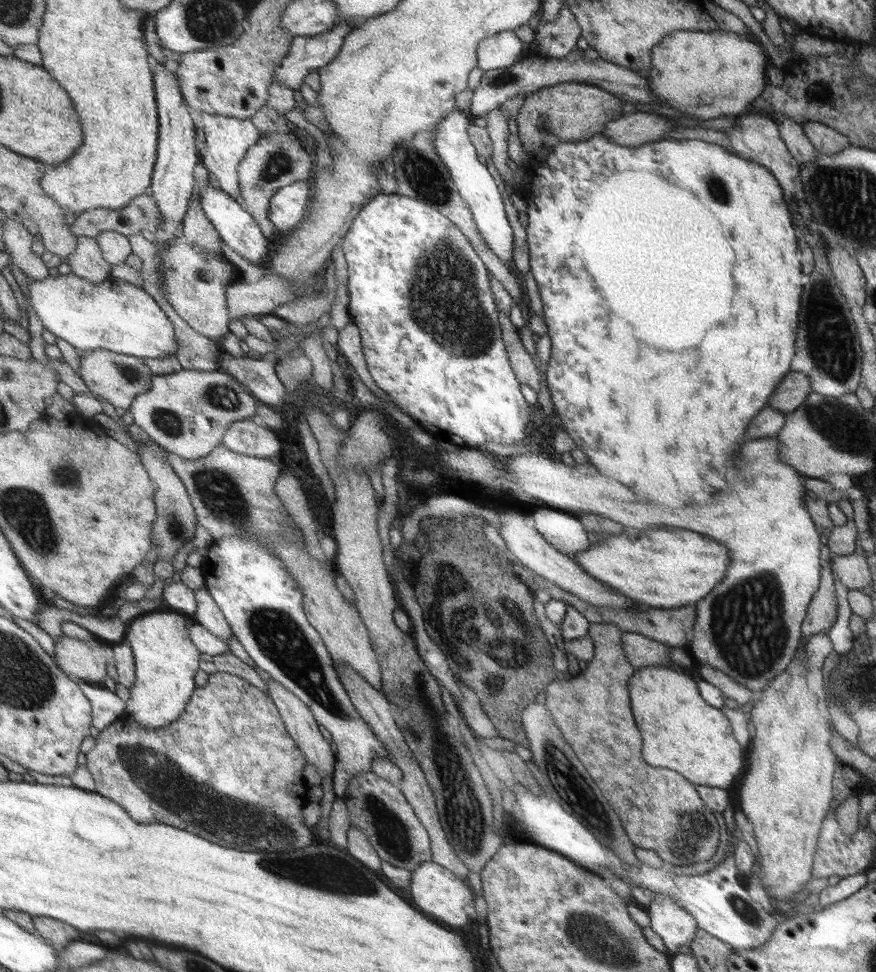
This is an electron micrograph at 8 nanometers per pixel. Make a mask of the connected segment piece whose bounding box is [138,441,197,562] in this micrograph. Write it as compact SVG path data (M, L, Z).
M154 441L143 443L144 446L138 445L138 451L140 451L140 459L143 460L143 464L156 486L154 500L158 509L154 527L152 528L152 547L157 551L157 561L174 562L176 552L187 542L192 542L195 537L197 514L183 486L183 482L170 466L168 458L166 458L166 453L168 452Z

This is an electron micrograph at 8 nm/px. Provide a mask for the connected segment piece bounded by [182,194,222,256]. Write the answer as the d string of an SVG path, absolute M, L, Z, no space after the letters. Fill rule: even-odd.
M192 196L188 204L187 214L183 218L182 238L206 252L208 256L221 254L222 240L219 232L214 228L214 224L208 220L200 204L200 196Z

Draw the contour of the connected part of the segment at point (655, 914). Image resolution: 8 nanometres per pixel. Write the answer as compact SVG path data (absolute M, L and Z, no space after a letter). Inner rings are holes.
M656 895L647 913L651 929L662 937L673 956L678 953L680 946L689 946L695 938L698 921L678 901L672 901L671 897Z

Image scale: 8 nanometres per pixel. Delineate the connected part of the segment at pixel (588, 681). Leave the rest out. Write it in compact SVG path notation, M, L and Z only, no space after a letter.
M590 623L588 635L594 641L594 656L587 661L587 668L578 676L570 680L550 682L546 687L546 701L544 704L551 709L559 729L575 751L575 755L584 762L584 768L596 780L599 788L604 792L612 808L620 812L620 820L624 820L624 828L628 828L628 836L636 840L636 847L652 850L660 856L666 865L703 863L712 860L713 856L720 856L720 821L718 817L704 804L706 802L698 796L694 786L678 772L668 768L652 768L642 760L642 738L638 732L638 725L633 716L628 683L635 669L628 662L624 654L622 635L616 626L607 623Z

